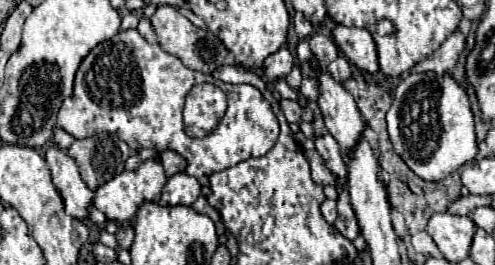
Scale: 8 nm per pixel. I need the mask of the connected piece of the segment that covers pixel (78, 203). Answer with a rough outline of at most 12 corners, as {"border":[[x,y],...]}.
{"border":[[46,146],[52,182],[74,218],[88,218],[94,192],[82,182],[74,158]]}

